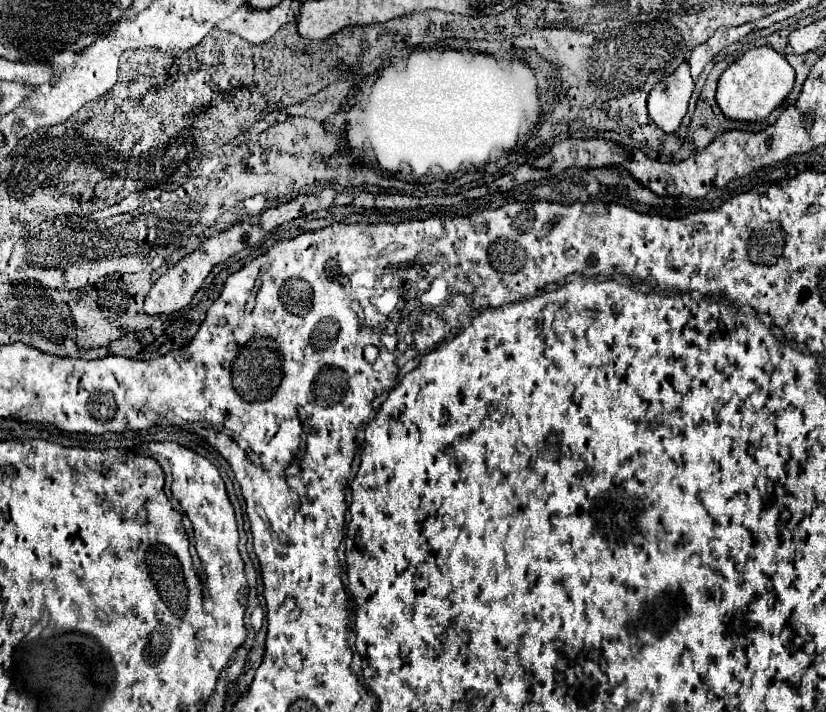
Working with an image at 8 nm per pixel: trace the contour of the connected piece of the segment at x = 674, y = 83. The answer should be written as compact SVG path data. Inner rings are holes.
M680 63L670 75L652 87L648 95L650 119L666 133L674 133L688 111L692 89L694 81L690 77L688 63Z

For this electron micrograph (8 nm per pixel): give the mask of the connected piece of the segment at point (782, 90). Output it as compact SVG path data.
M754 47L740 55L718 79L716 101L722 113L730 119L738 121L762 121L766 119L782 101L788 97L794 85L794 69L792 65L776 53L772 47Z

